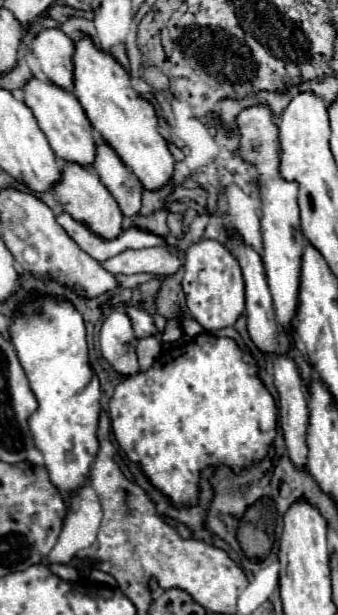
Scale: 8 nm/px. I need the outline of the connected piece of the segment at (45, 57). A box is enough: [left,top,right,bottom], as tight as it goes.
[32,28,74,90]

